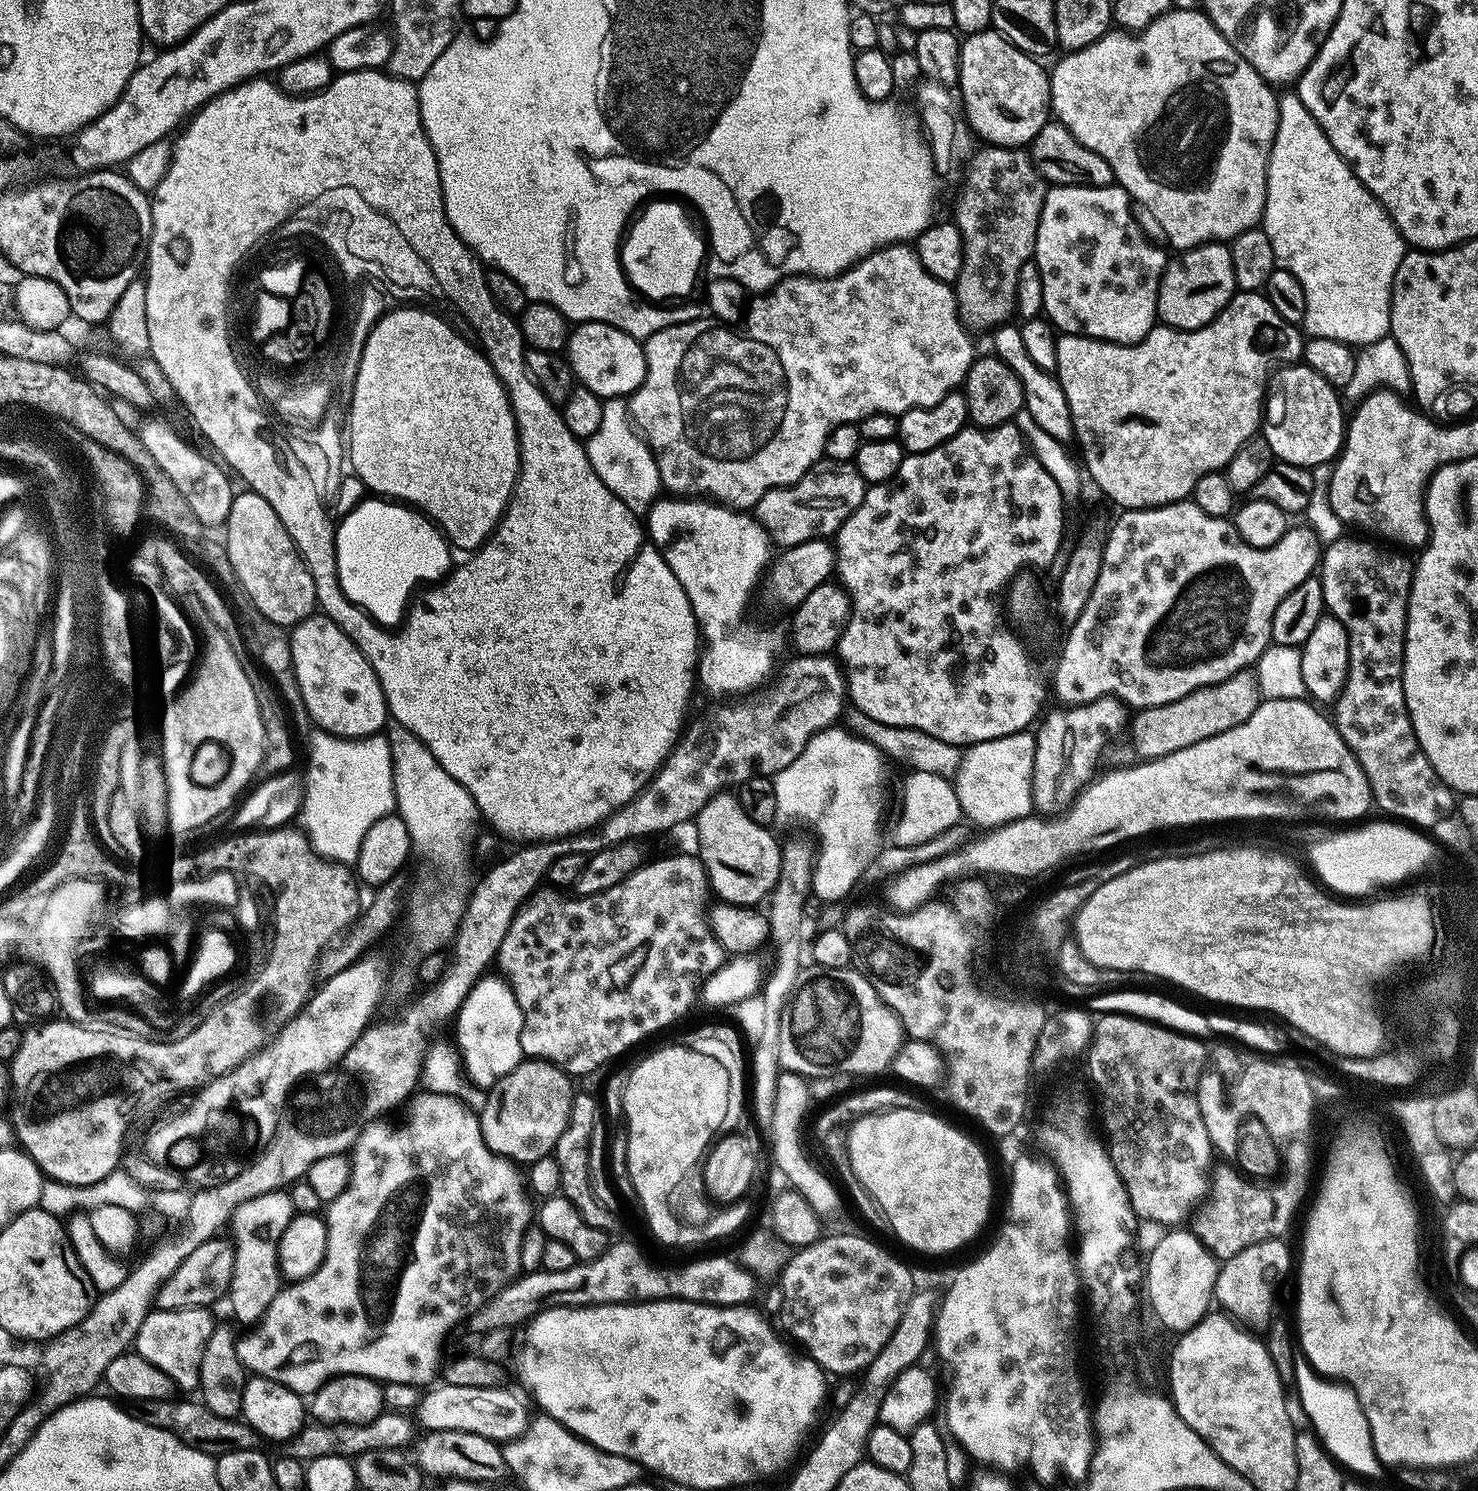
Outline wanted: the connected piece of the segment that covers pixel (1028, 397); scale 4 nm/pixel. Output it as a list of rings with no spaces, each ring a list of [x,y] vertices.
[[[1012,322],[1001,324],[991,333],[990,339],[992,339],[991,351],[1002,362],[1006,362],[1006,366],[1010,366],[1010,370],[1014,370],[1014,374],[1022,382],[1024,408],[1030,414],[1030,418],[1034,418],[1034,422],[1038,422],[1038,426],[1042,426],[1042,430],[1046,430],[1046,434],[1050,434],[1050,438],[1054,438],[1059,444],[1071,445],[1074,433],[1066,394],[1062,394],[1062,386],[1057,382],[1055,375],[1049,369],[1040,368],[1038,362],[1034,362],[1034,358],[1026,354],[1026,346],[1022,342],[1019,327]]]

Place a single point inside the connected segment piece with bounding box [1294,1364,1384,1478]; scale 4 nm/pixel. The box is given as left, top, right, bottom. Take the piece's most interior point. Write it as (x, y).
(1336, 1418)

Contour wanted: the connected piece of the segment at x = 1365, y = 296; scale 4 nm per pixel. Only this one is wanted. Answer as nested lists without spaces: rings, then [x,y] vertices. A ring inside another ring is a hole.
[[[1281,95],[1279,101],[1278,130],[1268,159],[1268,189],[1266,190],[1266,206],[1264,207],[1262,221],[1262,229],[1273,246],[1275,263],[1279,267],[1286,269],[1290,274],[1294,274],[1294,278],[1298,278],[1298,282],[1302,282],[1302,291],[1306,294],[1306,314],[1304,315],[1302,328],[1309,337],[1334,338],[1334,342],[1342,342],[1353,346],[1373,344],[1385,339],[1390,332],[1392,283],[1394,282],[1394,274],[1398,274],[1398,266],[1404,257],[1406,241],[1394,226],[1394,222],[1388,216],[1387,210],[1368,193],[1366,186],[1352,173],[1351,166],[1344,161],[1342,154],[1338,154],[1338,150],[1334,150],[1334,146],[1330,146],[1330,138],[1326,138],[1322,126],[1318,126],[1314,114],[1310,114],[1310,110],[1306,110],[1306,106],[1300,101],[1299,95]]]

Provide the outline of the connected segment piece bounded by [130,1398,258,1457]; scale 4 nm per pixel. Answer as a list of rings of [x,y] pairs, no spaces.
[[[176,1399],[137,1400],[131,1405],[130,1411],[142,1422],[174,1433],[182,1442],[202,1450],[211,1457],[221,1456],[223,1452],[230,1450],[250,1450],[257,1447],[256,1431],[249,1424],[245,1424],[243,1419],[222,1418],[218,1414],[214,1414],[214,1410],[210,1410],[202,1402],[196,1401],[195,1404],[192,1400]]]

